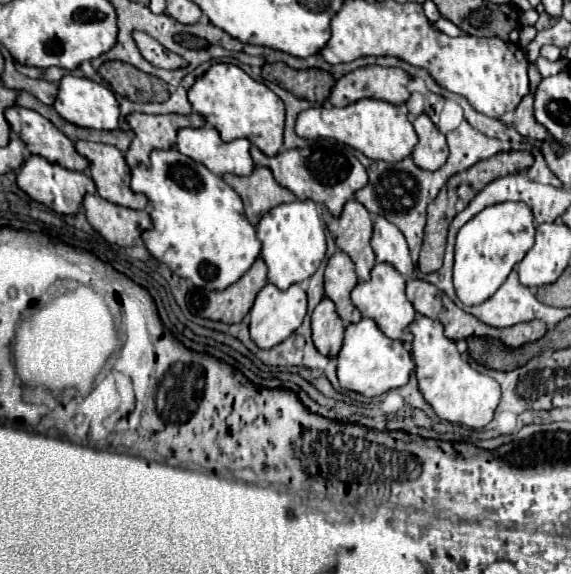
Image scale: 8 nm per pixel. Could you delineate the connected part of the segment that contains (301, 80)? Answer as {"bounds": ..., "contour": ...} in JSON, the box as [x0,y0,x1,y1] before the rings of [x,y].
{"bounds":[262,62,334,104],"contour":[[[282,62],[264,64],[262,78],[268,82],[276,82],[280,88],[292,92],[294,96],[316,104],[324,102],[330,94],[330,88],[334,86],[334,78],[330,72],[318,68],[294,70]]]}

